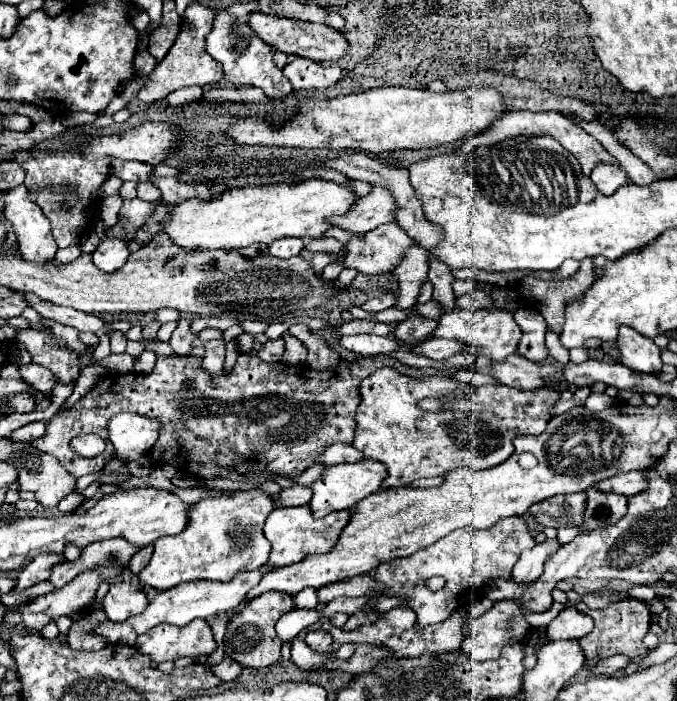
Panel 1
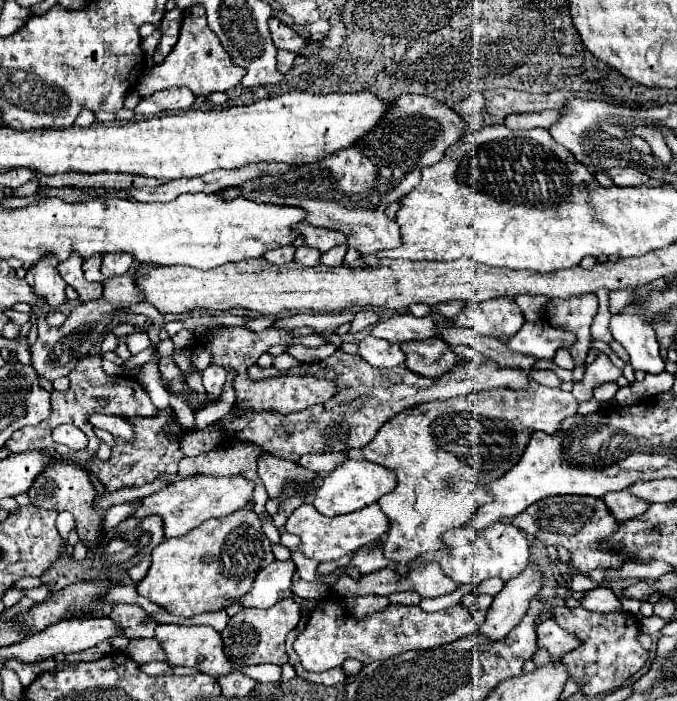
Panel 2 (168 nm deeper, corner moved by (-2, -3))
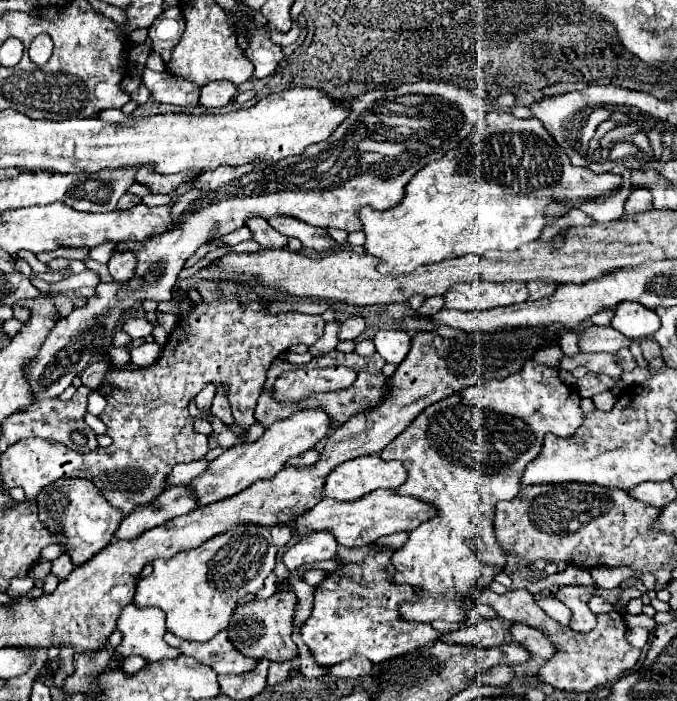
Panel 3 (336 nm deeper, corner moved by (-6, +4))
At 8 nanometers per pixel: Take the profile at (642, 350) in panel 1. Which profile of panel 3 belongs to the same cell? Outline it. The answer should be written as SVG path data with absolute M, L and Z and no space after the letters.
M624 302L616 308L612 328L632 340L642 340L660 328L660 318L654 310L644 308L640 302Z

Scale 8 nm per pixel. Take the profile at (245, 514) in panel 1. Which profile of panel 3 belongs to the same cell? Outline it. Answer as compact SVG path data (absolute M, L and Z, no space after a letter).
M234 528L200 548L178 552L170 560L154 560L152 574L138 580L134 606L156 606L166 612L168 632L182 640L208 642L228 628L238 600L264 586L264 578L274 570L276 552L278 548L272 544L268 528Z

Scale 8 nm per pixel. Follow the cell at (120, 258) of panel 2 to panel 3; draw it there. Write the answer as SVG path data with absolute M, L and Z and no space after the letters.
M124 252L124 254L112 254L108 262L108 270L112 278L120 284L132 280L136 276L136 256L134 252Z

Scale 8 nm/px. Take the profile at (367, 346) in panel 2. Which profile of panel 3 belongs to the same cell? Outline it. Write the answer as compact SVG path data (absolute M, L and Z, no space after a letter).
M380 330L374 336L376 352L388 362L398 366L410 352L410 334L402 330Z

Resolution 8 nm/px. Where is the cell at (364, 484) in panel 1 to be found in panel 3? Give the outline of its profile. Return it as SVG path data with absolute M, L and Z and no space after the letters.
M378 454L348 460L332 474L324 484L324 496L350 502L378 488L398 488L406 482L406 470L400 462L386 462Z

